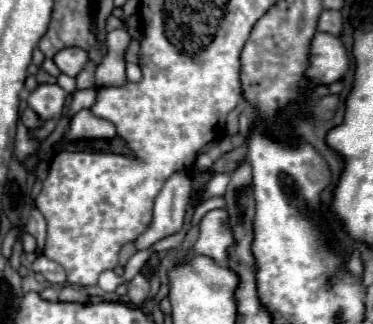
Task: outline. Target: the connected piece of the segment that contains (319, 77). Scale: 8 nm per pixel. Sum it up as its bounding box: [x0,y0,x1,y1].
[304,32,348,84]

